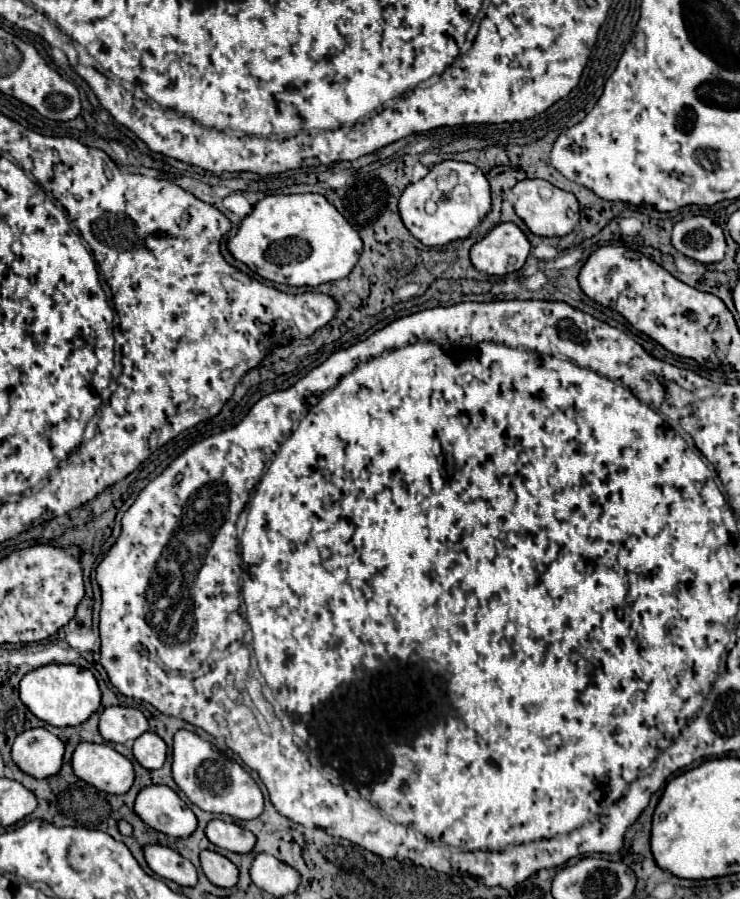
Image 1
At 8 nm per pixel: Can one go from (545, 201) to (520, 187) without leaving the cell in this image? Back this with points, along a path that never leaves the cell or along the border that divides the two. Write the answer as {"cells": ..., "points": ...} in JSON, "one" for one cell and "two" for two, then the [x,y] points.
{"cells":"one","points":[[543,204]]}

